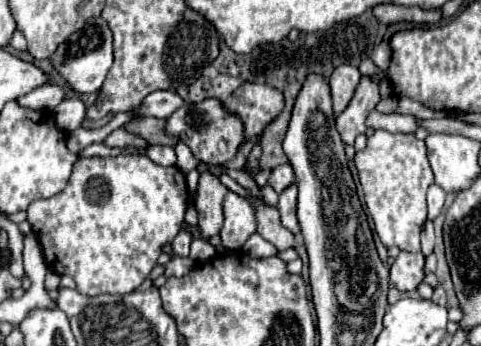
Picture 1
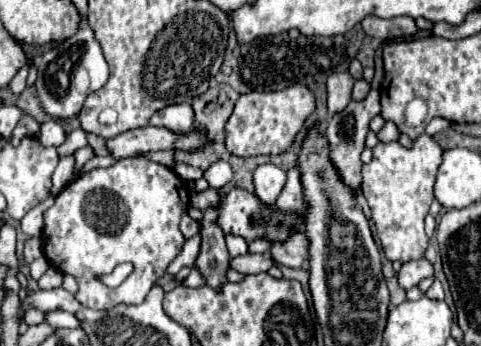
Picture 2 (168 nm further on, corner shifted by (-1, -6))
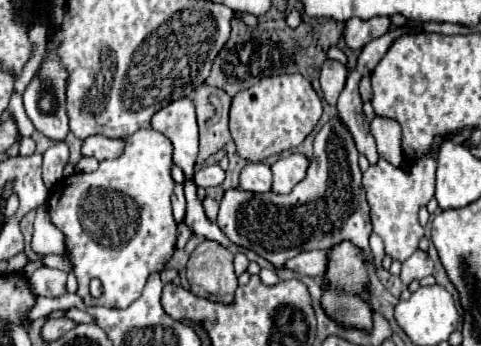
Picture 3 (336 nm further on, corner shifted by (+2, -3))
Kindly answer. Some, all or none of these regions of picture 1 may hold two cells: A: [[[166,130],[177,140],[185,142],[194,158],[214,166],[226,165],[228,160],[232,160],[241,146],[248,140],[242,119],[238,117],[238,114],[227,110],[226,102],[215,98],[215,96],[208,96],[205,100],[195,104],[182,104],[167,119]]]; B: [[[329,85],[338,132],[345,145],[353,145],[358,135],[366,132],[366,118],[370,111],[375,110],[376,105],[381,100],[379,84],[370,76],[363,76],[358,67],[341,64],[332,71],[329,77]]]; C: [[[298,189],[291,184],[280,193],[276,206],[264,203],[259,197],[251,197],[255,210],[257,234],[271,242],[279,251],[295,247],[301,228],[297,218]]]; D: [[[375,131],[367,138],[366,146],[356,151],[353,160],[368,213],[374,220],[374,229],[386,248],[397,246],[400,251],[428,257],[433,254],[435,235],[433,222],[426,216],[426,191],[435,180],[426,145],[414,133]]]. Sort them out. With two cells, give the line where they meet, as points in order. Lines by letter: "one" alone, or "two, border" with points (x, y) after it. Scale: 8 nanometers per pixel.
A: one
B: two, border (362, 75), (349, 102), (335, 117)
C: two, border (276, 206), (280, 222), (296, 236)
D: two, border (427, 220), (420, 230), (421, 252)

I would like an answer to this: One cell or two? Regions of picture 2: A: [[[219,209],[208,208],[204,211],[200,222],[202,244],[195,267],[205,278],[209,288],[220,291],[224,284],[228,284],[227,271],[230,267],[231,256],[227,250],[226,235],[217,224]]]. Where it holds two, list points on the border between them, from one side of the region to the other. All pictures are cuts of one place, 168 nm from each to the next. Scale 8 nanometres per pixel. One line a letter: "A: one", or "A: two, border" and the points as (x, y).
A: one

